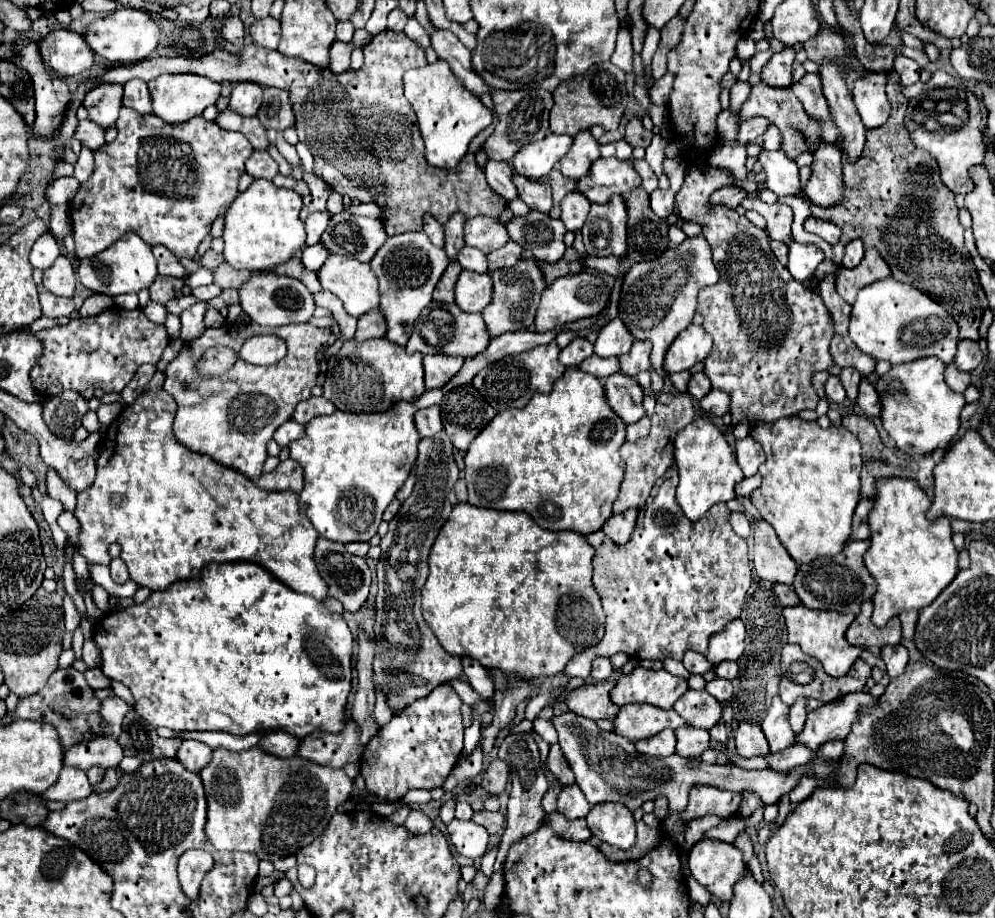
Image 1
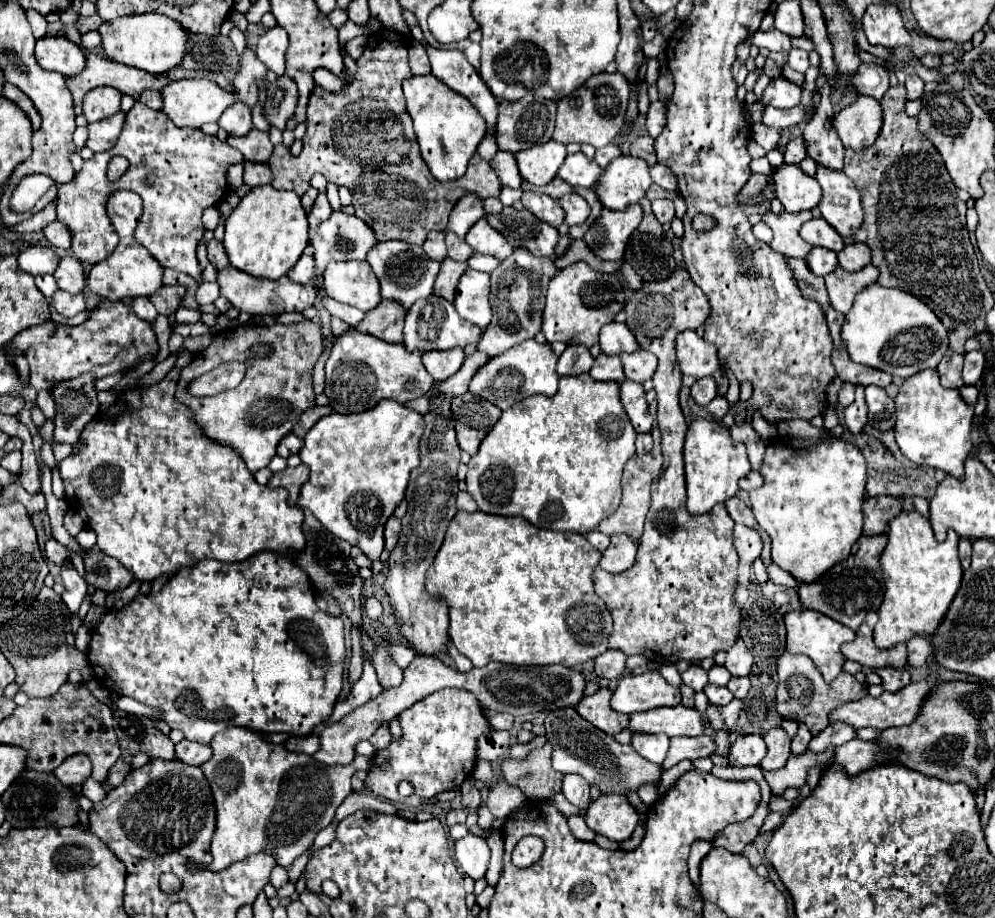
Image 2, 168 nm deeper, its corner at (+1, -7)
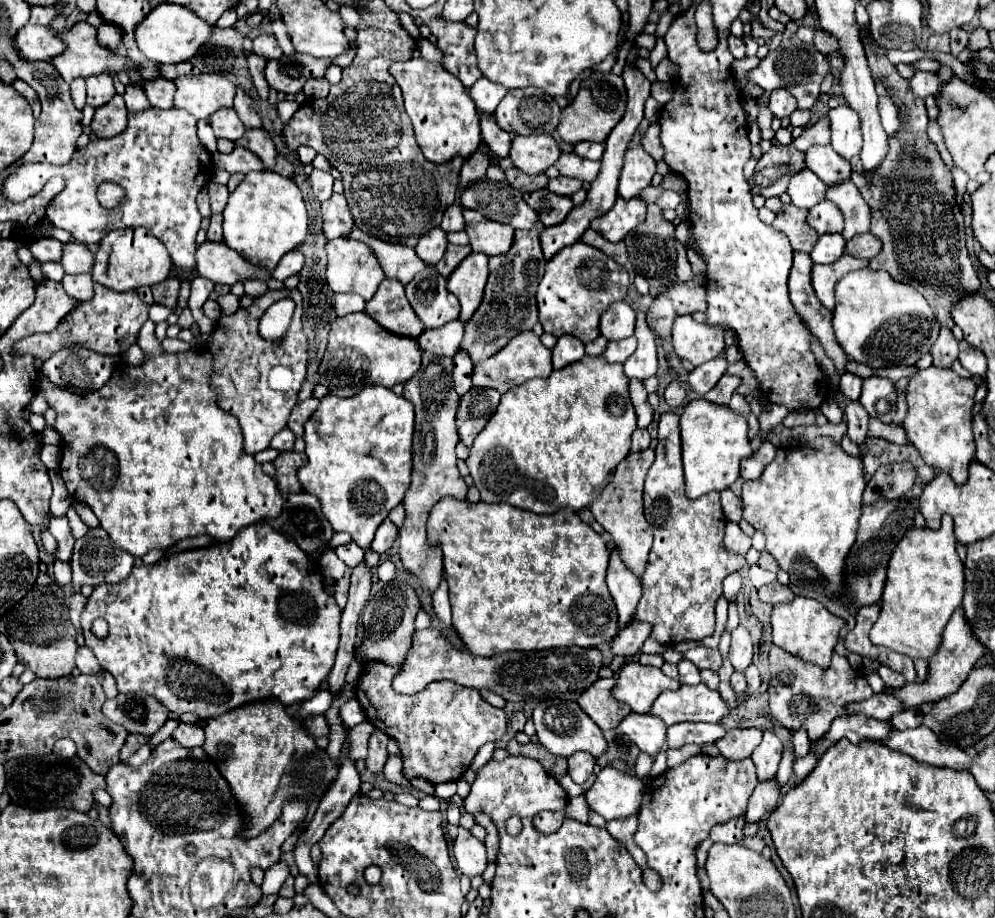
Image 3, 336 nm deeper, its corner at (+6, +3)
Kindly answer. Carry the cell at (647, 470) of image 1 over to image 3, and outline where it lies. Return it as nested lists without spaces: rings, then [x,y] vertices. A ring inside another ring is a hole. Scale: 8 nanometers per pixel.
[[[651,448],[629,454],[615,468],[613,480],[607,484],[607,488],[601,492],[601,496],[597,496],[597,500],[593,500],[593,504],[589,506],[595,520],[603,526],[605,532],[611,534],[611,540],[617,546],[623,564],[627,568],[631,568],[633,574],[639,580],[645,572],[647,556],[649,556],[649,550],[651,550],[651,544],[653,544],[653,530],[651,530],[649,522],[643,516],[643,482],[645,482],[647,470],[653,464],[653,458],[655,458],[655,452]]]

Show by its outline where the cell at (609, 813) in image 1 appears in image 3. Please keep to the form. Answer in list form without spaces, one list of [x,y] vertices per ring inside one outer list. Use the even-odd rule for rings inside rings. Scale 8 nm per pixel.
[[[603,768],[593,786],[585,792],[585,798],[589,808],[605,820],[627,818],[639,812],[643,788],[637,776],[629,776],[615,768]]]

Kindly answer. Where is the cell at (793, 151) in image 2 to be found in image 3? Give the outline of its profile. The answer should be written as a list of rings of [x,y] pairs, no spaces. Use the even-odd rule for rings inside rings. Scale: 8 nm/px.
[[[819,118],[813,126],[807,126],[803,136],[793,140],[793,144],[801,150],[807,152],[813,144],[829,144],[829,118]]]

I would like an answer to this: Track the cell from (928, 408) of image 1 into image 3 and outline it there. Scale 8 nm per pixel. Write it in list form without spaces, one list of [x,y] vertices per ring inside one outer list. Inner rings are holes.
[[[931,366],[927,370],[921,370],[917,376],[911,378],[907,388],[907,404],[909,412],[903,422],[903,428],[907,432],[907,440],[915,444],[915,448],[921,452],[925,464],[931,468],[943,470],[951,474],[951,478],[957,484],[965,484],[969,476],[969,464],[975,460],[973,456],[973,406],[975,406],[975,390],[977,384],[973,378],[961,378],[951,368],[937,368]]]

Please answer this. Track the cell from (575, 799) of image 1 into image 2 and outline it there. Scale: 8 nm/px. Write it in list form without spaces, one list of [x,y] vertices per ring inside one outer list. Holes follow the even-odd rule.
[[[568,774],[564,776],[564,784],[562,784],[562,794],[566,796],[566,800],[574,806],[578,806],[580,810],[586,810],[590,804],[590,786],[586,784],[586,780],[578,774]]]

